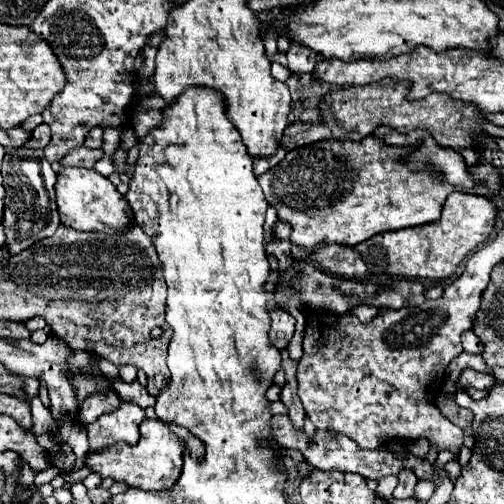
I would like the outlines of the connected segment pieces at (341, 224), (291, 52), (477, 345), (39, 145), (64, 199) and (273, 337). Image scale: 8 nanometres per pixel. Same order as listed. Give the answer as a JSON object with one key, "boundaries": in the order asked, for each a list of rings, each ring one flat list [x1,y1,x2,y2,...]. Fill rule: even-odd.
{"boundaries":[[[374,135,364,137,362,141,340,141,340,139,324,139,316,141,312,145,304,145,298,149,292,149,286,153,286,159,264,173,258,183,268,199,270,205,278,209,278,219,288,221,292,225,292,237,290,241,300,245,300,247,314,247,320,241,328,243,342,243,342,245,358,245,372,235,384,233,384,231,398,231,404,227,416,227,416,225,426,225,434,223,442,215,442,205,446,197,452,191,464,191,472,195,484,195,484,197,494,197,502,189,502,177,500,173,484,161,484,157,478,157,476,167,470,169,472,179,478,183,472,189,456,189,454,185,444,183,442,177,438,177,436,171,412,171,406,165,406,155,414,151,418,145,410,147,390,147,384,141,376,139]],[[296,43,290,45,286,57,288,57,288,69,292,73,312,73,314,71,314,63,324,59,320,53,312,51,308,47,296,45]],[[472,331,464,333,464,337,462,337,462,345,464,345,464,351,474,353,474,355,480,355,480,353,484,351,484,347,482,347,480,339,478,339,478,337,476,337]],[[42,123,34,133,32,139,24,145,24,147,36,147,36,149,44,149,50,143,50,129,46,123]],[[60,169,56,181,56,205,60,221,76,231,100,231,100,233,122,233,132,223,132,209,128,201,116,191,116,187,96,173,94,169]],[[274,309,270,311,270,319,272,319,272,329,270,329,270,341,276,349,286,349,292,335,294,335,294,323,296,319,284,311,284,309]]]}

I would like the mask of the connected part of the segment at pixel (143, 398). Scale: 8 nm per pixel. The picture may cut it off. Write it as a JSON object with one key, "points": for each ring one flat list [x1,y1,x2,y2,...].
{"points":[[118,377,118,379,110,379,110,389,114,389,116,395,118,395,122,401,136,403,136,405,140,405,142,409,146,409,146,407,149,406,154,407,157,401,157,397,148,395,148,391,146,391,138,381,126,383,126,381,122,381,120,377]]}

